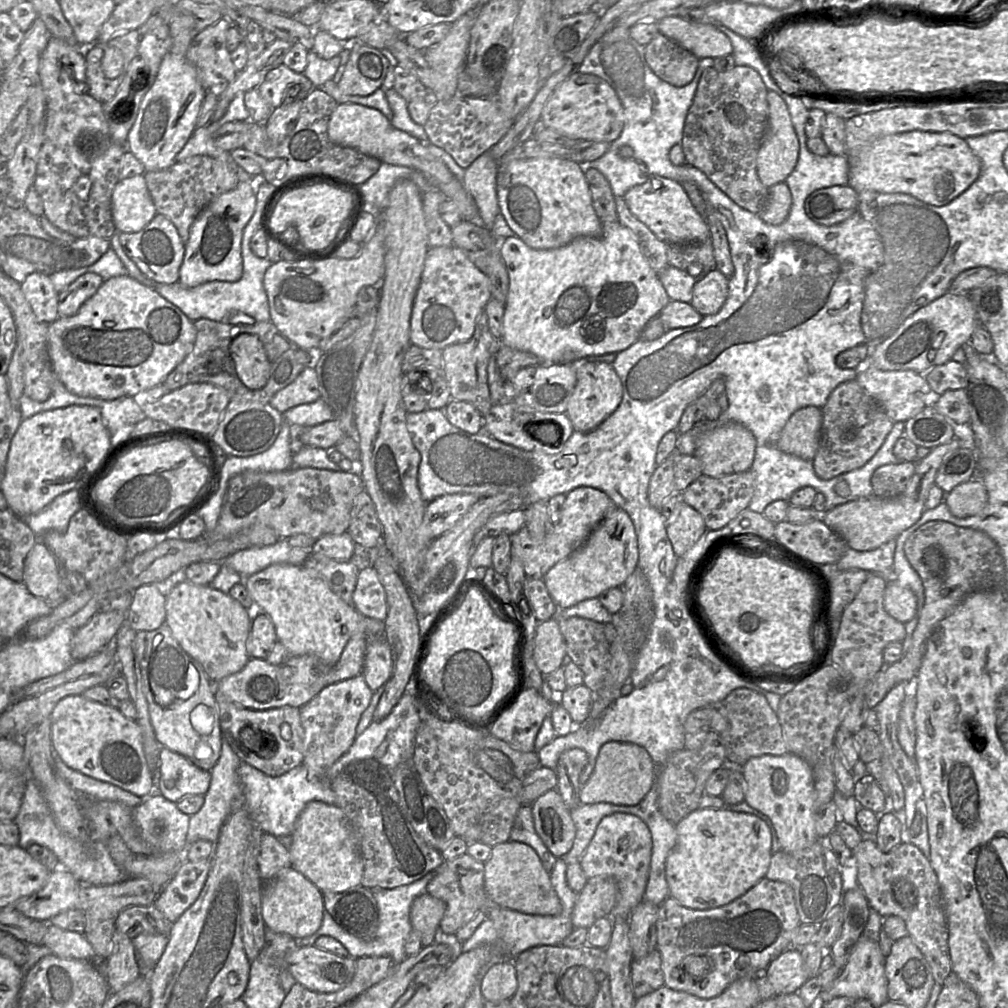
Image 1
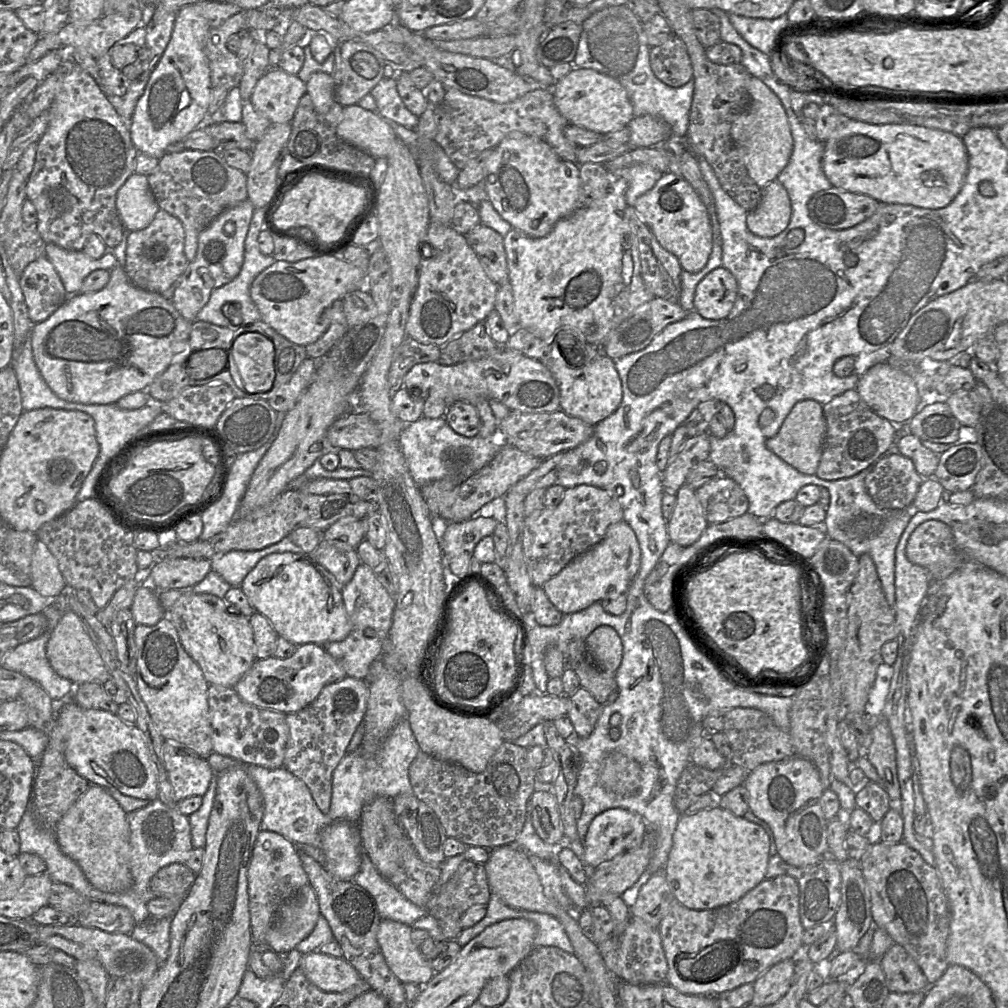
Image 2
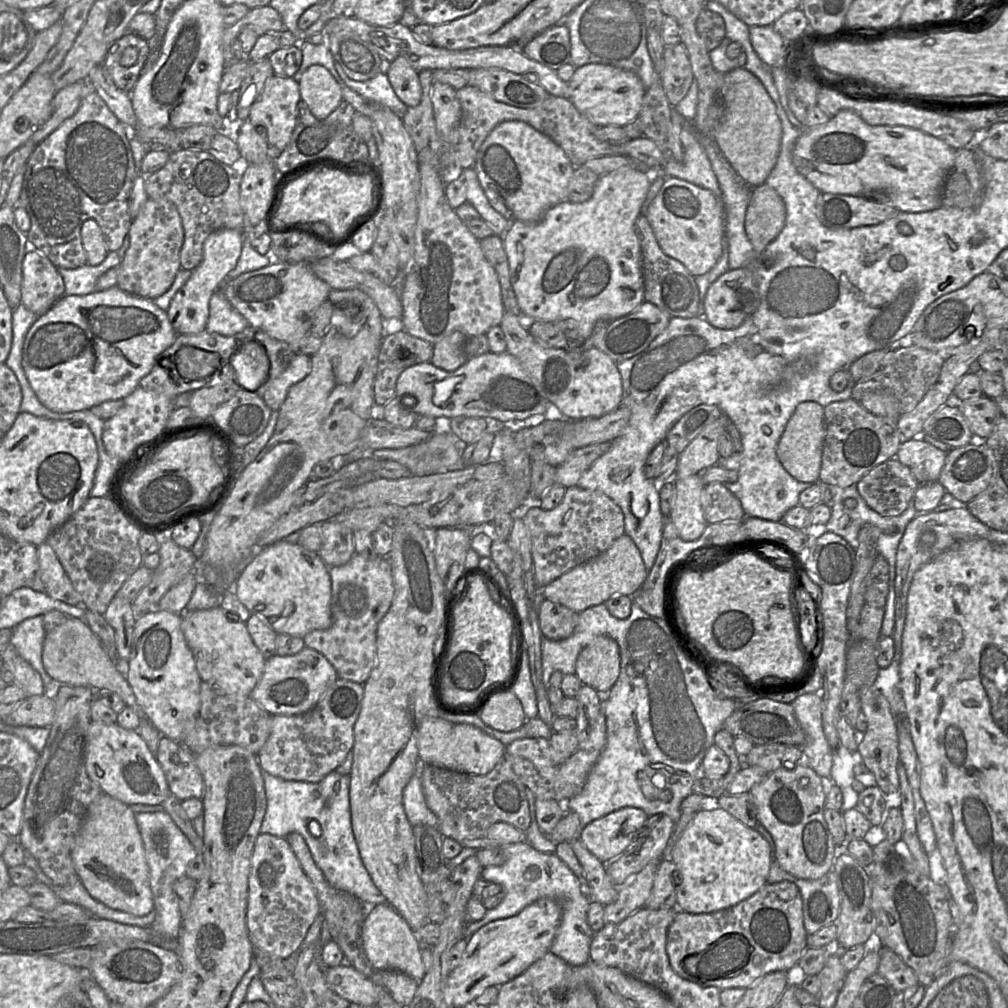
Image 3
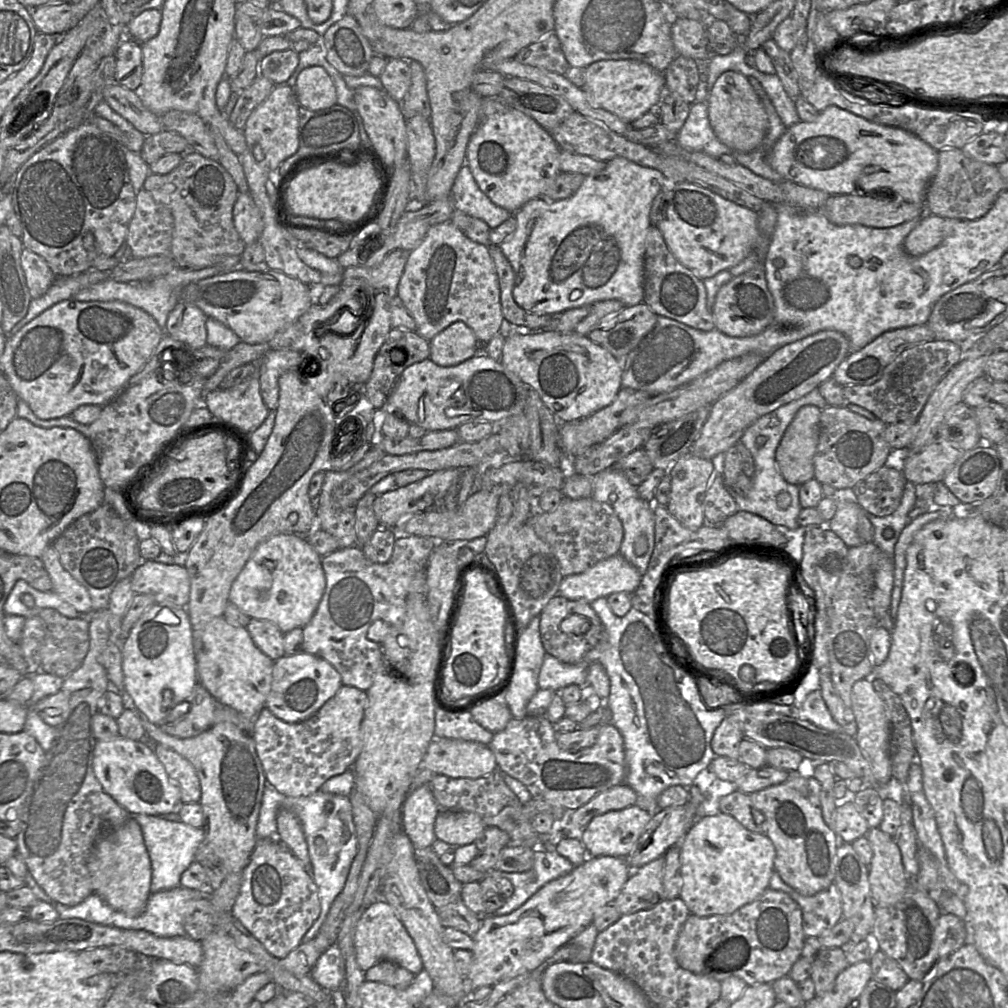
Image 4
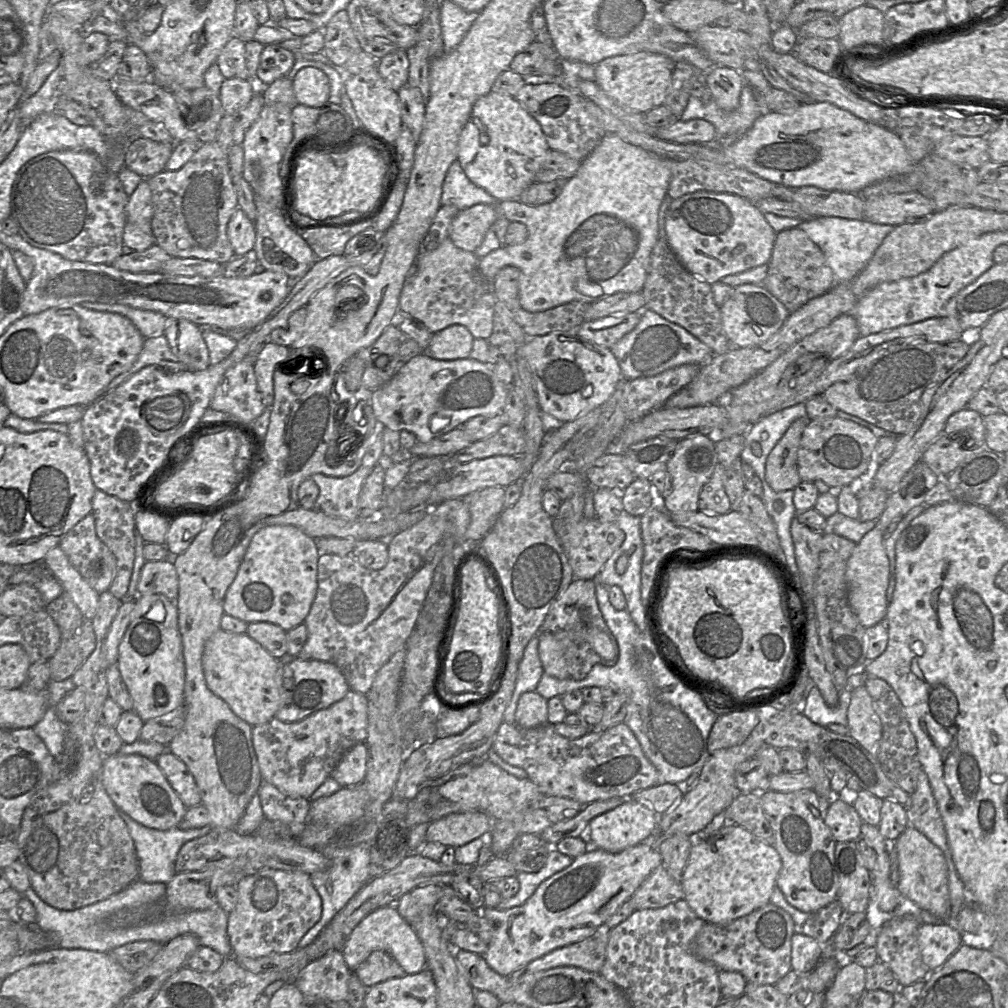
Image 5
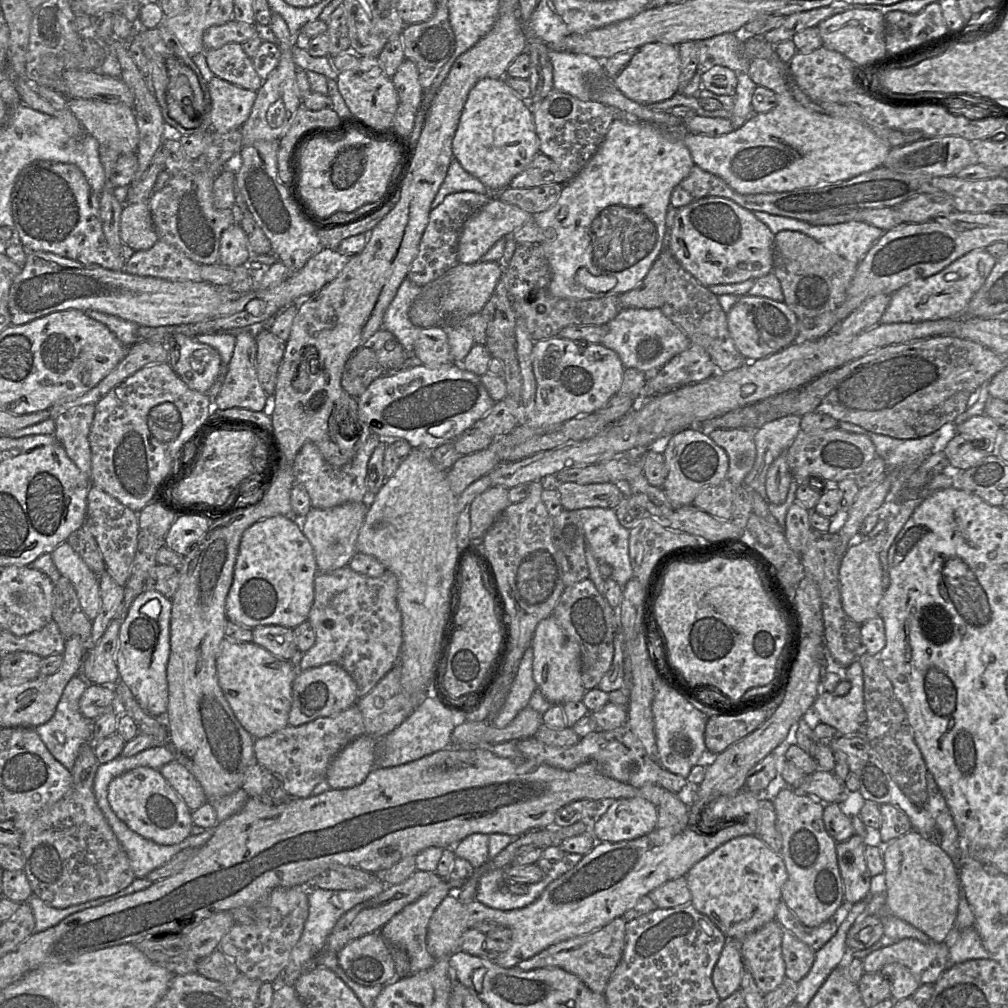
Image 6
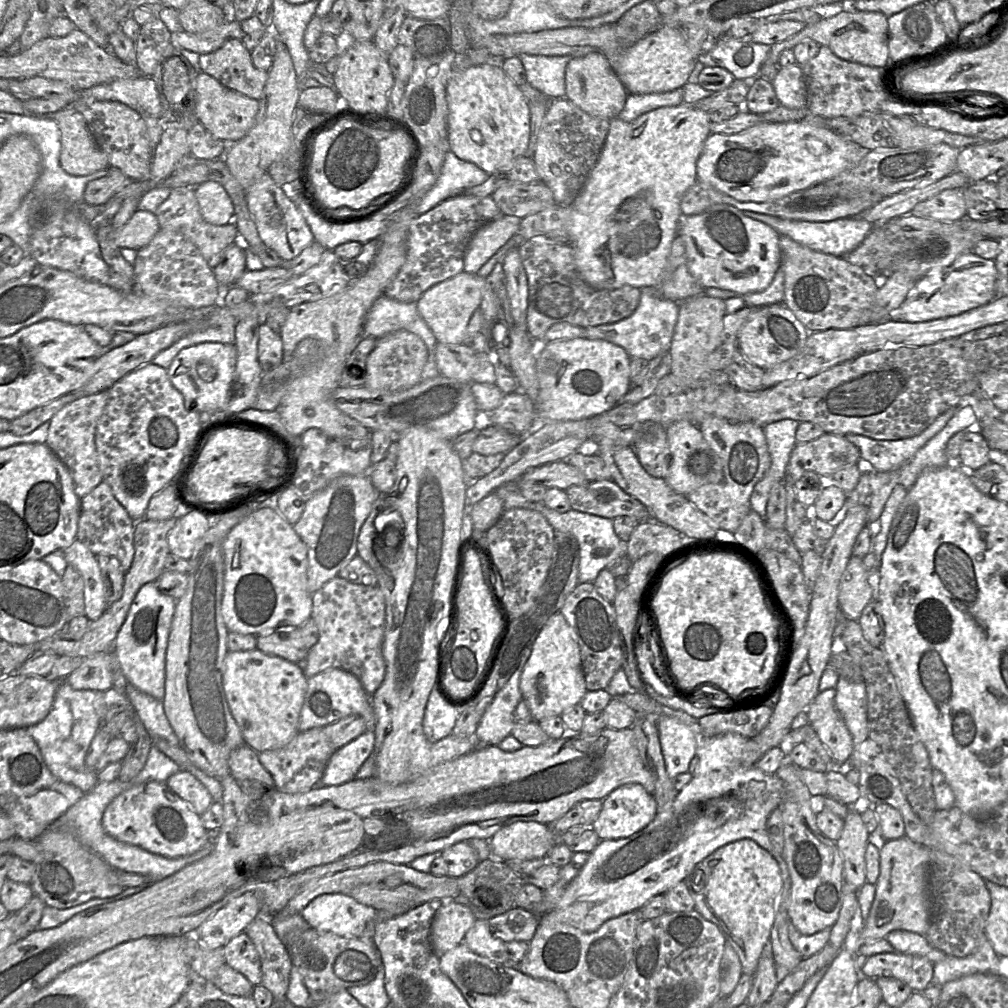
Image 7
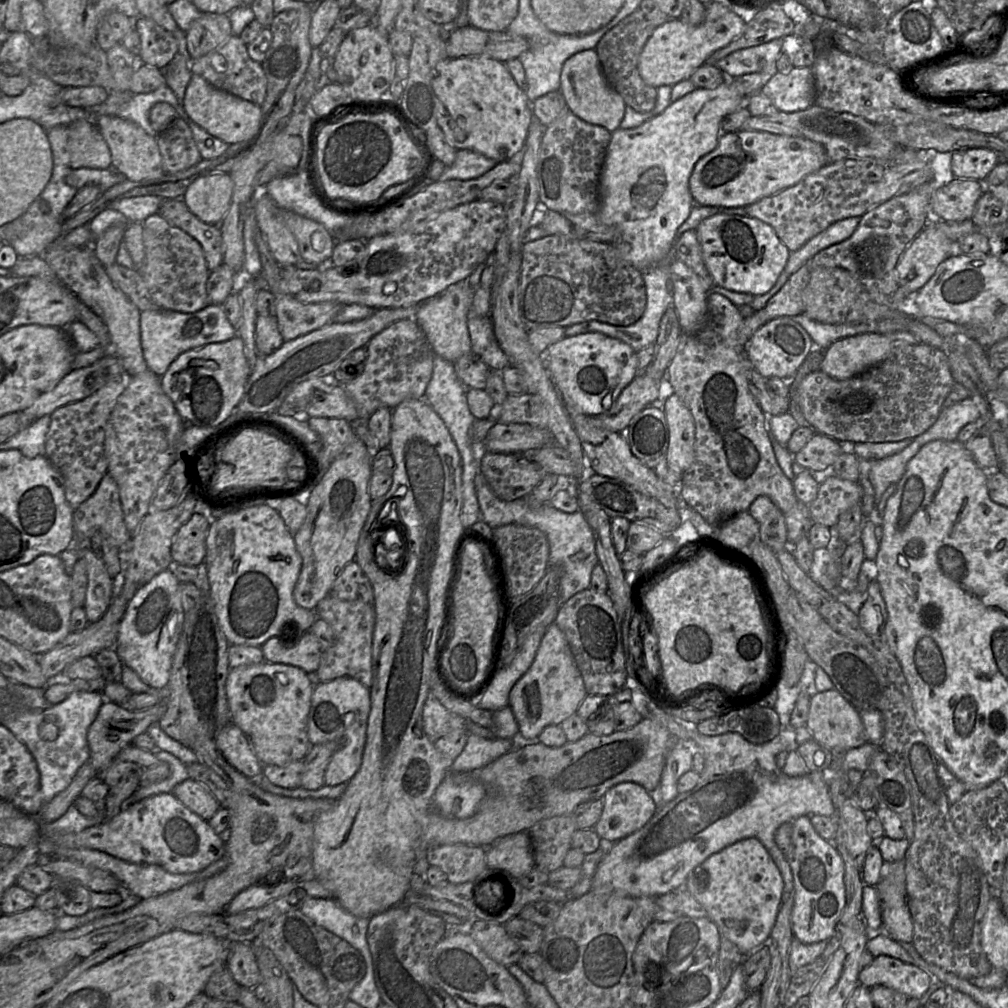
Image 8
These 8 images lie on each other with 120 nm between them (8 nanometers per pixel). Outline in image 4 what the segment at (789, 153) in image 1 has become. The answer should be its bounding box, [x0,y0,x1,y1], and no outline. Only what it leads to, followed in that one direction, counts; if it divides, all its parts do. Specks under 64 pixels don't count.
[707,71,768,153]

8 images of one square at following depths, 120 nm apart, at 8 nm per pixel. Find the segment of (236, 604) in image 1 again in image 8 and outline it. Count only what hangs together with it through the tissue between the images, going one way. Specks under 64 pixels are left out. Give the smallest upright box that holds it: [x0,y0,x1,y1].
[226,661,314,766]

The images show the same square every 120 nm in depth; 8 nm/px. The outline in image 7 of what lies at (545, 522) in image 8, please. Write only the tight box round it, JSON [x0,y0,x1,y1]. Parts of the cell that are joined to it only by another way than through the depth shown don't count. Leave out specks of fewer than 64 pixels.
[494,484,627,583]

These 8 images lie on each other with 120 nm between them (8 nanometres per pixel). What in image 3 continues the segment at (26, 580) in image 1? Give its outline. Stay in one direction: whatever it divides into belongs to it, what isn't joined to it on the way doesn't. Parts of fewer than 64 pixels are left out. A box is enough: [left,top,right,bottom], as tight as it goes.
[36,542,82,606]

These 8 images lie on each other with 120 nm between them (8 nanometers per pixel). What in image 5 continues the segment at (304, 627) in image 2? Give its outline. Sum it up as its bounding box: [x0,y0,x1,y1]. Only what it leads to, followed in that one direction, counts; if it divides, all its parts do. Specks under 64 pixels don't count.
[224,525,319,632]

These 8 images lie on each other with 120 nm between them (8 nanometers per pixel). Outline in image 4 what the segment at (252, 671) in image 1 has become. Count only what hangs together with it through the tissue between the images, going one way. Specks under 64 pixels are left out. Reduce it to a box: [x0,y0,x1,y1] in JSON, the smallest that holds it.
[265,651,342,723]

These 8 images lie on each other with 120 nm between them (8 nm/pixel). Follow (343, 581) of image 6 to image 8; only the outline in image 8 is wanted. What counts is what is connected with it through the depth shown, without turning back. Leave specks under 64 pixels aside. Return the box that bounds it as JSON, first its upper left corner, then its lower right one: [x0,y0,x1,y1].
[315,593,376,689]

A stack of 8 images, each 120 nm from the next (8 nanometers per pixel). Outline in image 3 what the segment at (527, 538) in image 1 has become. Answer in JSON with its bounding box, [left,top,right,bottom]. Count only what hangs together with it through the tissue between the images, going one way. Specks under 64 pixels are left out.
[521,486,625,589]

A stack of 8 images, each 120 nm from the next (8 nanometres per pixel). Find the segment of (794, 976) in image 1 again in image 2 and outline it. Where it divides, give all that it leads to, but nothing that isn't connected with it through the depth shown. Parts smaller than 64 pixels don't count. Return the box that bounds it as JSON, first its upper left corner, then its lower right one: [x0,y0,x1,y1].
[750,960,795,1007]

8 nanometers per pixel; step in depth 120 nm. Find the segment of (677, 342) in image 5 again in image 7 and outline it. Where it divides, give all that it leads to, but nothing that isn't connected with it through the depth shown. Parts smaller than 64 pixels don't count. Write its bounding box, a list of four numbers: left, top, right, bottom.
[583,287,679,361]

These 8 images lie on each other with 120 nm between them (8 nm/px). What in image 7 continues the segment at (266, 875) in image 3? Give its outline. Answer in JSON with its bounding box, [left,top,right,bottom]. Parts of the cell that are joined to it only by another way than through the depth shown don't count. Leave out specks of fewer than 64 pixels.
[224,933,262,986]

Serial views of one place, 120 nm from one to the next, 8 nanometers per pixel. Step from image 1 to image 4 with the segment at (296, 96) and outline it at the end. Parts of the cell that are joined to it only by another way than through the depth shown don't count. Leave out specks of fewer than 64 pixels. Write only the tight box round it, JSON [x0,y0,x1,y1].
[244,84,299,170]

